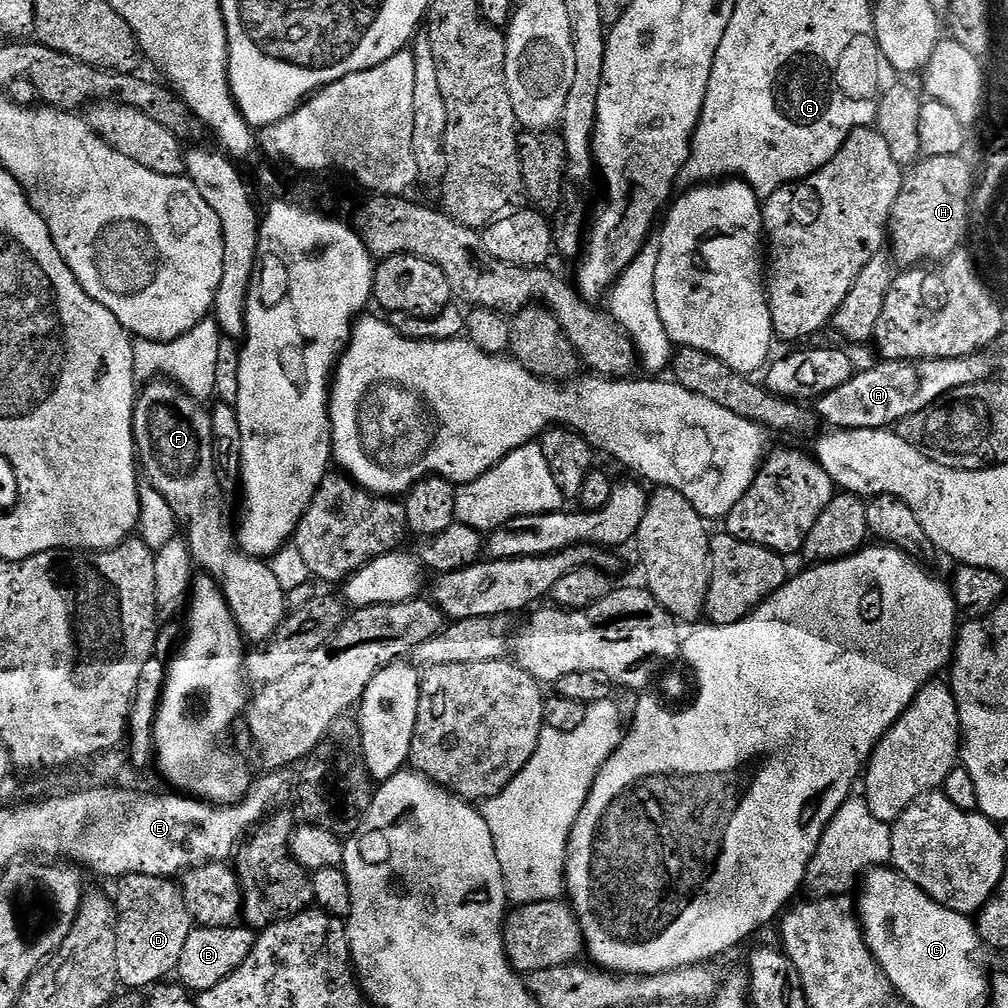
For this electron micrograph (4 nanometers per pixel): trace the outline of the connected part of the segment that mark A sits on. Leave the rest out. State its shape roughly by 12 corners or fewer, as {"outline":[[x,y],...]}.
{"outline":[[983,353],[887,360],[814,410],[829,427],[881,430],[996,372]]}

